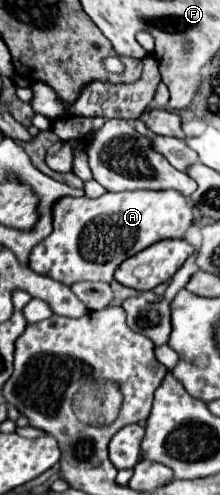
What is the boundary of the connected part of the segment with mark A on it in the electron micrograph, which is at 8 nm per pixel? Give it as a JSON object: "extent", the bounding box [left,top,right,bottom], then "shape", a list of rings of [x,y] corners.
{"extent":[29,190,193,286],"shape":[[[177,190],[105,192],[101,198],[65,196],[55,204],[51,236],[33,248],[29,256],[29,268],[67,286],[79,280],[111,282],[115,268],[123,260],[159,240],[183,238],[185,230],[191,226],[191,220],[193,208]]]}

